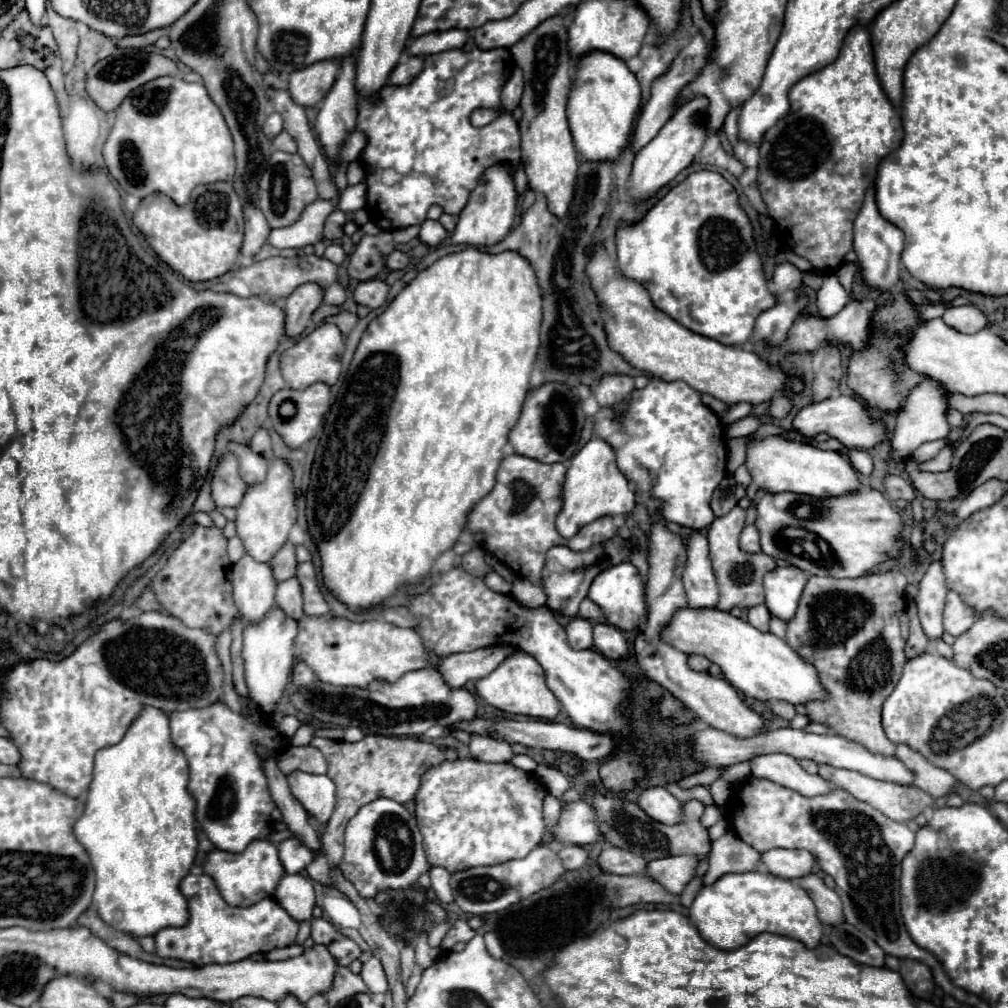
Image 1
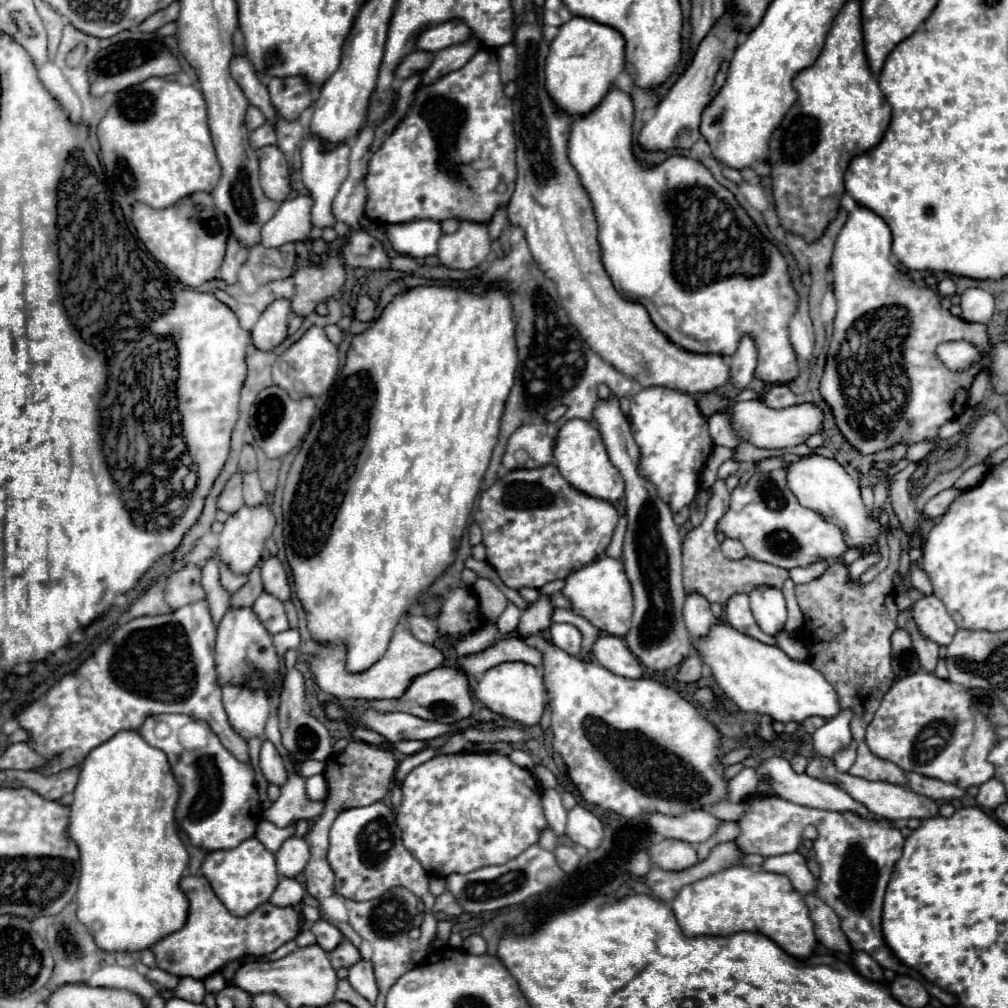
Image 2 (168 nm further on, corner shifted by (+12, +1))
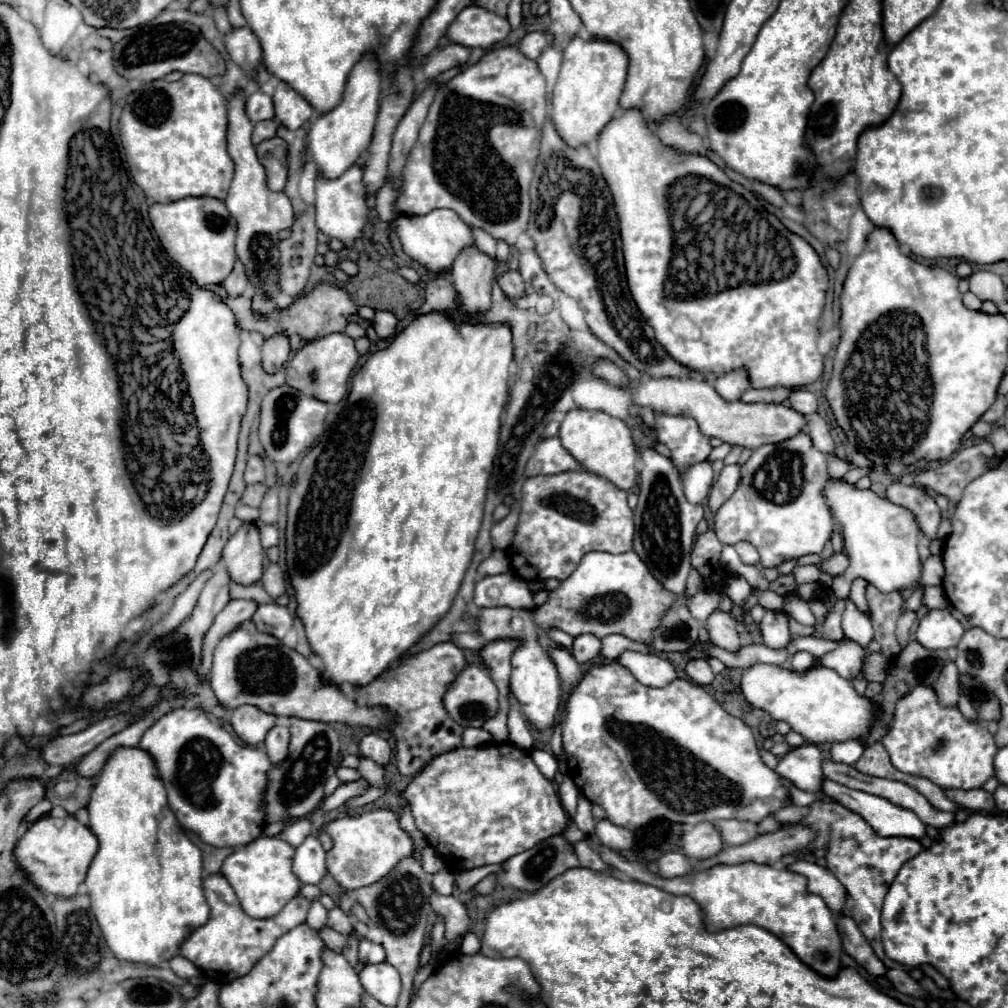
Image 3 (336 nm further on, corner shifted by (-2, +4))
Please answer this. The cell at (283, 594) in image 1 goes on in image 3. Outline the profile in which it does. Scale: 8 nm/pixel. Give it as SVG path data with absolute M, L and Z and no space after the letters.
M266 603L266 605L260 605L258 611L254 613L252 621L256 623L256 627L264 633L270 633L278 639L282 639L292 623L294 623L294 617L292 613L288 611L288 607L284 605L278 605L278 603Z

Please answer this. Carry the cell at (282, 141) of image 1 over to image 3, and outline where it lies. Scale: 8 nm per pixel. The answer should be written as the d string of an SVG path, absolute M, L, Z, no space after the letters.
M276 119L256 123L256 125L254 125L254 133L252 133L252 141L254 141L254 145L258 145L258 143L262 143L262 141L266 141L266 139L276 137L276 129L278 129Z

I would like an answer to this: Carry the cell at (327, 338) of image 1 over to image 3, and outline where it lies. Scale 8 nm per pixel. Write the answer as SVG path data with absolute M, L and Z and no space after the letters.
M332 333L324 335L324 339L314 339L312 343L306 343L294 359L288 363L286 383L290 387L296 387L300 393L326 401L326 403L338 403L348 393L348 379L352 375L352 369L358 363L358 351L354 347L354 339L350 339L344 333Z

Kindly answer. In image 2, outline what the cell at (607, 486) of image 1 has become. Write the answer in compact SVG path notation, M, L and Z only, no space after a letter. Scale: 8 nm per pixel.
M574 418L574 420L564 422L558 430L558 436L556 436L554 458L556 458L556 466L558 466L560 474L576 490L582 490L582 492L586 492L594 498L602 498L602 500L608 500L608 502L616 502L624 494L624 480L620 478L618 470L608 460L606 446L602 442L600 430L598 430L594 420L588 422L588 420Z

